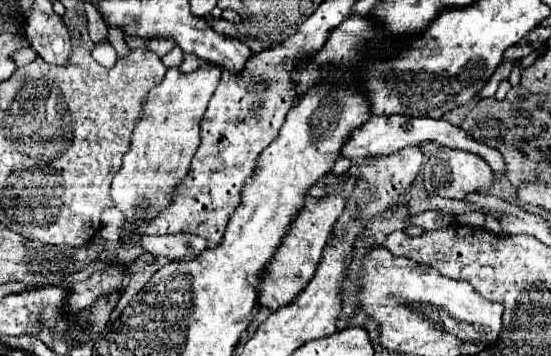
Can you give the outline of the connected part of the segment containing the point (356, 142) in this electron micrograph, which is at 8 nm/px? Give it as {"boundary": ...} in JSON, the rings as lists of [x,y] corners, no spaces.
{"boundary":[[[372,116],[366,124],[362,124],[360,128],[352,130],[352,134],[348,136],[348,140],[344,142],[342,150],[340,150],[340,158],[368,158],[368,156],[388,156],[396,150],[402,150],[406,146],[414,146],[418,142],[438,142],[440,146],[448,146],[448,148],[460,148],[466,152],[474,152],[478,156],[482,156],[492,172],[496,172],[498,176],[504,176],[504,158],[500,152],[496,152],[494,148],[488,148],[476,140],[472,140],[462,128],[452,126],[446,120],[434,120],[434,118],[412,118],[412,116]]]}

